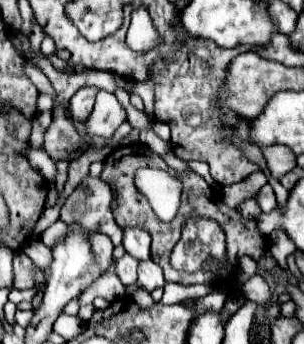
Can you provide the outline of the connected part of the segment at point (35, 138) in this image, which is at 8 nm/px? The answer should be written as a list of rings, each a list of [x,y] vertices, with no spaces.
[[[37,112],[32,119],[32,132],[31,132],[31,135],[30,135],[29,143],[33,148],[40,148],[40,147],[43,146],[43,143],[44,143],[45,131],[39,125],[39,122],[38,122],[38,119],[37,119],[38,115],[39,115],[39,113]]]

